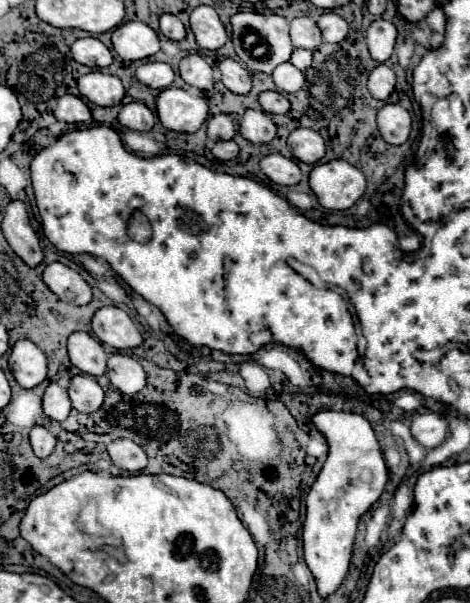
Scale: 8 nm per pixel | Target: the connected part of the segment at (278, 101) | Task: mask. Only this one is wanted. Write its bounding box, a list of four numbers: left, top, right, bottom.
[259,91,289,115]

